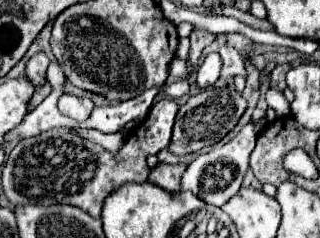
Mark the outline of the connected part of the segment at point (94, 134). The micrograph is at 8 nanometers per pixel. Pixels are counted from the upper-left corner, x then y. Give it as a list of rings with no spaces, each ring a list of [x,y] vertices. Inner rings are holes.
[[[68,128],[68,130],[72,130],[74,134],[90,140],[90,142],[94,142],[94,144],[98,144],[98,146],[102,146],[102,148],[108,150],[110,154],[118,154],[120,148],[122,148],[122,144],[124,144],[124,134],[122,134],[122,132],[104,134],[104,132],[100,132],[100,130],[84,130],[84,128]]]

